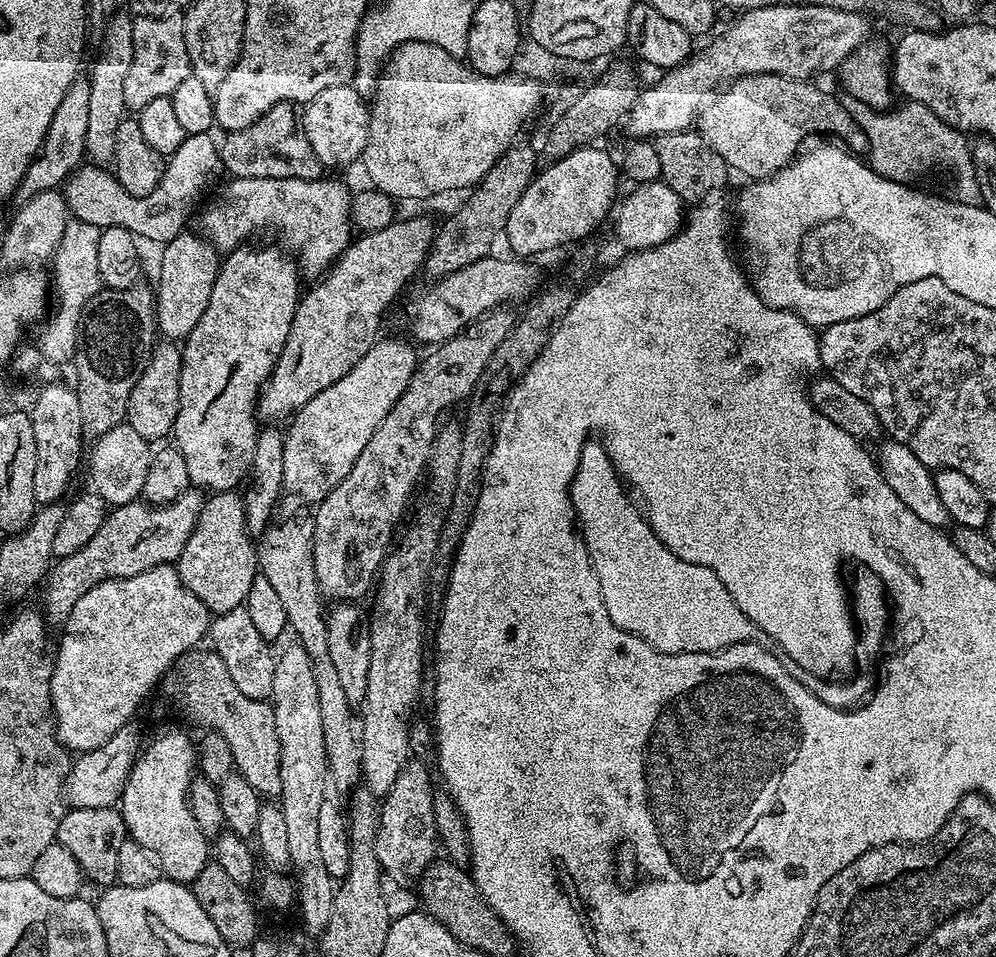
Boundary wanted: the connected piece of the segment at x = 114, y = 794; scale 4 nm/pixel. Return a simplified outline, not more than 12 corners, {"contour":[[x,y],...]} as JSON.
{"contour":[[132,726],[79,753],[68,808],[111,808],[142,752]]}

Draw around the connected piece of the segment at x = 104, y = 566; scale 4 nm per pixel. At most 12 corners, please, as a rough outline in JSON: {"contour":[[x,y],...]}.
{"contour":[[205,497],[113,507],[55,561],[43,615],[63,622],[104,580],[179,560]]}

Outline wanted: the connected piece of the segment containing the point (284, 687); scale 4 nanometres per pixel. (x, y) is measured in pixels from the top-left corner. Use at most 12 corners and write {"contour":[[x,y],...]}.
{"contour":[[310,654],[276,656],[289,865],[300,916],[330,922],[334,879],[318,847],[328,759]]}

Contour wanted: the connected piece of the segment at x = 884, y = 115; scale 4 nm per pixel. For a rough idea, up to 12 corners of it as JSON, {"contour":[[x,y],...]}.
{"contour":[[845,95],[887,180],[952,172],[955,199],[980,204],[970,140],[917,100],[877,110]]}

